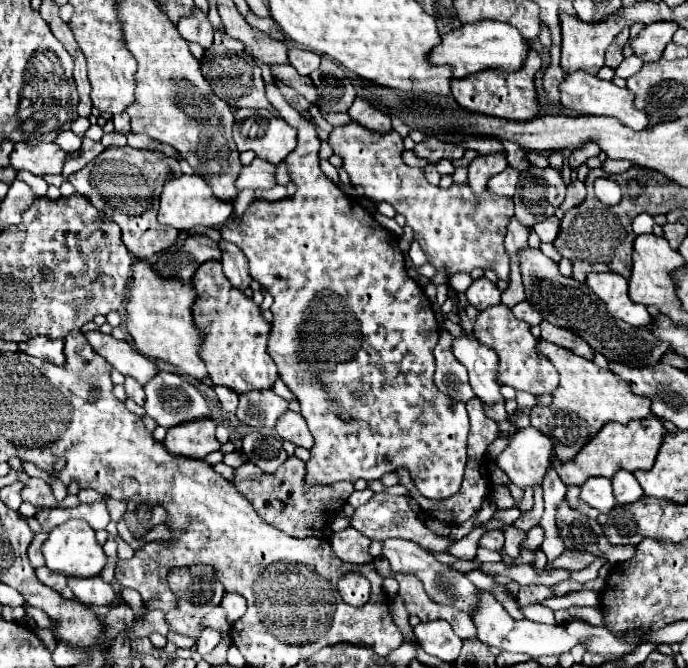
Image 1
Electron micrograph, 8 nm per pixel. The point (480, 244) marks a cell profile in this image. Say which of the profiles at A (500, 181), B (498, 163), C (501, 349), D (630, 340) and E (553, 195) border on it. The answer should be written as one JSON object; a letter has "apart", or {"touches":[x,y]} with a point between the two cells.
{"A":{"touches":[497,194]},"B":{"touches":[473,190]},"C":{"touches":[506,305]},"D":{"touches":[519,269]},"E":{"touches":[517,216]}}

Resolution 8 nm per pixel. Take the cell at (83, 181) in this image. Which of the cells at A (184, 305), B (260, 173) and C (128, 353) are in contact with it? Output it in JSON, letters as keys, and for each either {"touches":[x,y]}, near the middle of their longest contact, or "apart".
{"A":{"touches":[139,258]},"B":"apart","C":"apart"}

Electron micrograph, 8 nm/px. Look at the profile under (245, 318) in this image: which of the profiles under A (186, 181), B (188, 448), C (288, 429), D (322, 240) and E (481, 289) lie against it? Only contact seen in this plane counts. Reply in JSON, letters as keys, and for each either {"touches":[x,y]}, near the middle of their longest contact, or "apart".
{"A":"apart","B":"apart","C":"apart","D":{"touches":[269,353]},"E":"apart"}

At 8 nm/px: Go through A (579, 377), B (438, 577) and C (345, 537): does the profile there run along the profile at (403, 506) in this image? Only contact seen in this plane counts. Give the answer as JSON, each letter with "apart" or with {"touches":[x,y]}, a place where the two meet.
{"A":"apart","B":{"touches":[410,540]},"C":{"touches":[360,532]}}

